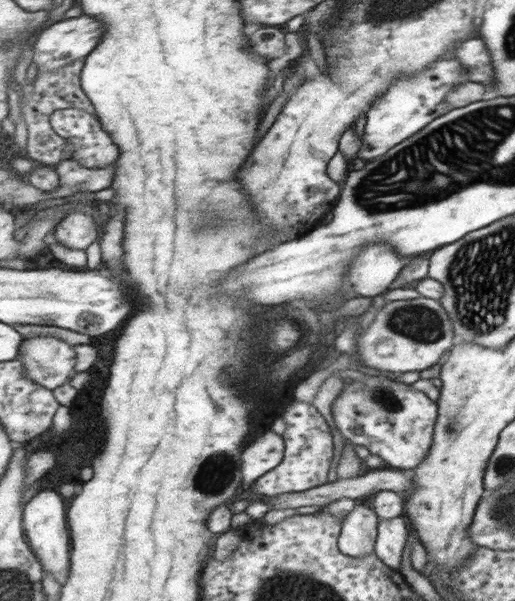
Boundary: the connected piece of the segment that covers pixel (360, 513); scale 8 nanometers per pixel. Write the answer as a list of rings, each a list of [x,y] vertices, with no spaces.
[[[355,505],[341,522],[338,551],[345,556],[363,558],[374,552],[377,538],[378,517],[363,505]]]

